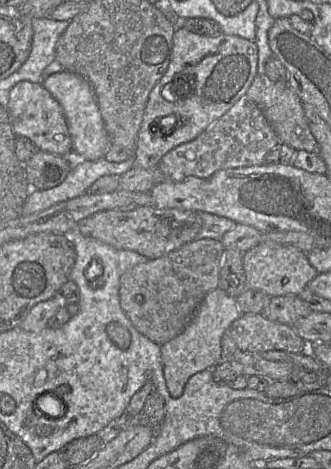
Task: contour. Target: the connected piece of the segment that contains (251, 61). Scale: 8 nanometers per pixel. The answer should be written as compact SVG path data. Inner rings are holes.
M177 27L167 71L153 87L145 107L133 150L134 166L145 169L159 166L168 152L197 138L246 94L257 74L258 48L254 41L232 35L203 36ZM182 77L193 82L189 95L184 90L181 94L177 91L177 80ZM167 116L176 116L178 124L160 120Z

